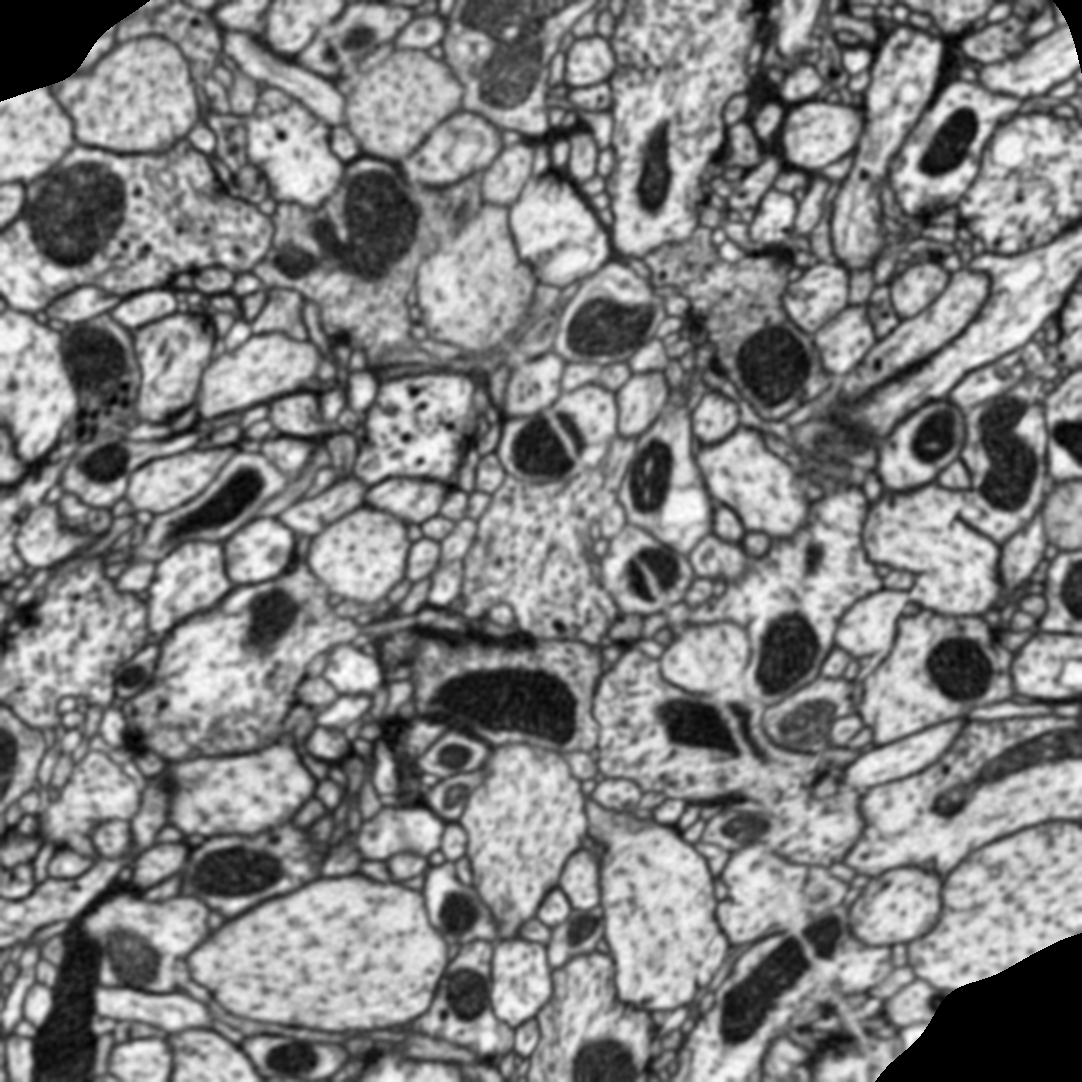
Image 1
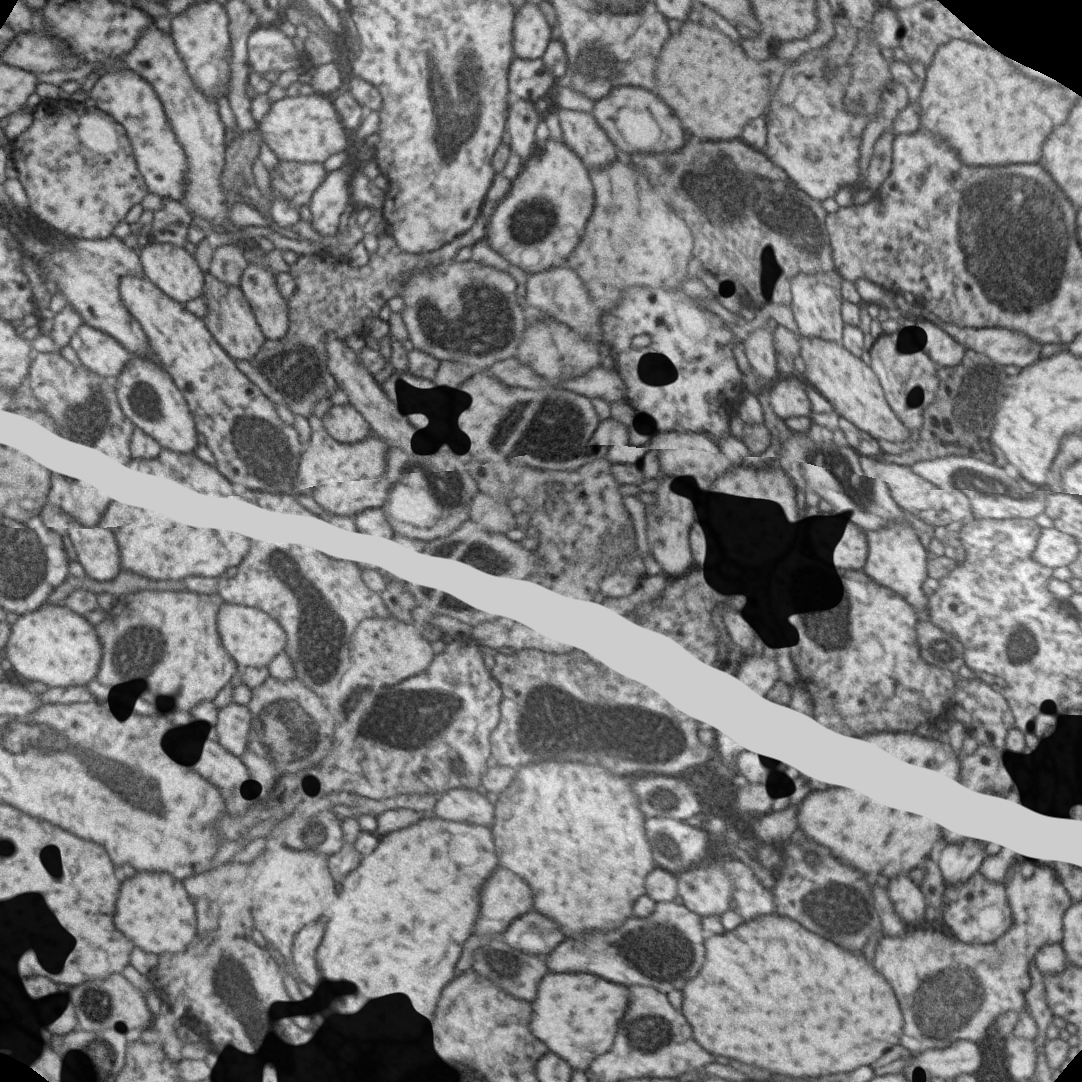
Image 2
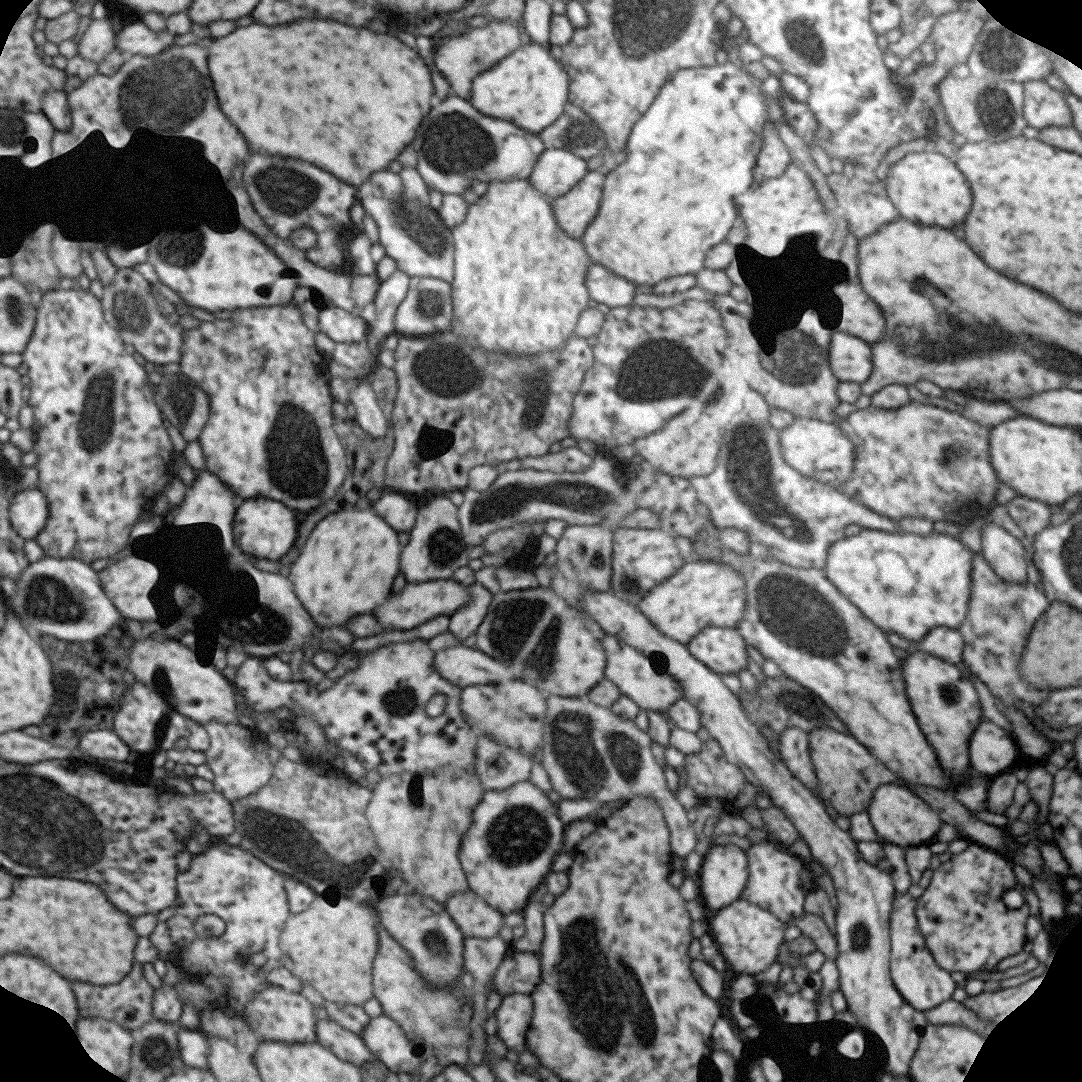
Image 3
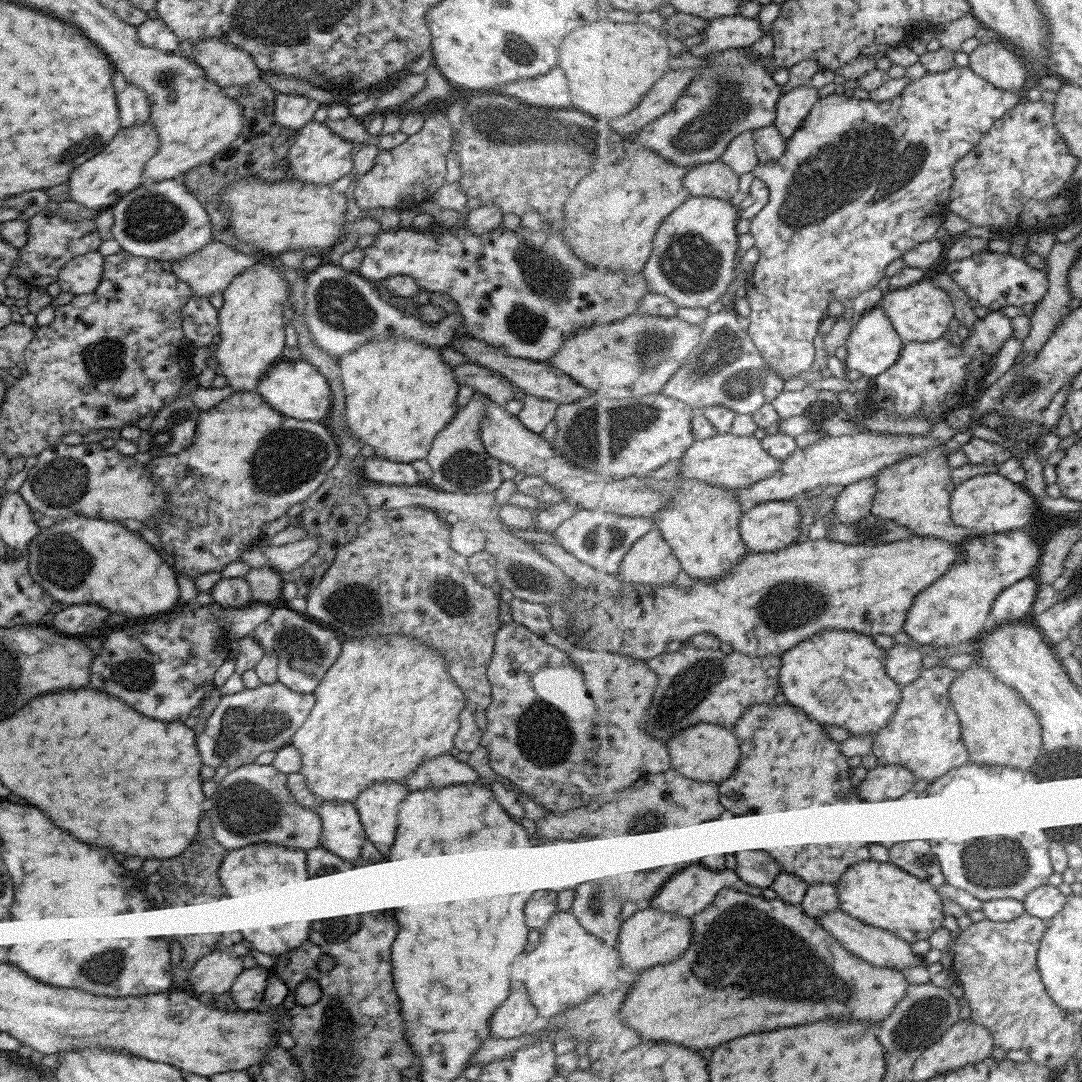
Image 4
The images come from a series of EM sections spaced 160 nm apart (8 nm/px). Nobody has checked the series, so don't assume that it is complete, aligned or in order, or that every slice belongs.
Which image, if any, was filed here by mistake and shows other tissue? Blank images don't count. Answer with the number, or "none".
none

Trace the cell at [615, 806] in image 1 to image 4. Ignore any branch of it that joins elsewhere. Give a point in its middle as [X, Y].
[443, 771]

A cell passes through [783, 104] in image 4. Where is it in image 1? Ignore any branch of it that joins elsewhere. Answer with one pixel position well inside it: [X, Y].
[590, 62]

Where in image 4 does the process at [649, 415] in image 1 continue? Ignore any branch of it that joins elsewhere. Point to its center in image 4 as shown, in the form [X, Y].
[732, 462]

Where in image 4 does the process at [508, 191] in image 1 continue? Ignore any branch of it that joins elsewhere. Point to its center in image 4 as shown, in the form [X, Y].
[715, 180]

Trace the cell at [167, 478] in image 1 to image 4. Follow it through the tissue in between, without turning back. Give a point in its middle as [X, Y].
[208, 271]

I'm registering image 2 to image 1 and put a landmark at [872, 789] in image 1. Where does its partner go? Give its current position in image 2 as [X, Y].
[196, 775]

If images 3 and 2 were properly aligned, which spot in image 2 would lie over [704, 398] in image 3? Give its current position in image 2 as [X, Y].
[370, 691]

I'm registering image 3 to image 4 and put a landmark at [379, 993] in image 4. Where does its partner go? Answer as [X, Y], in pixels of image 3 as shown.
[644, 99]

